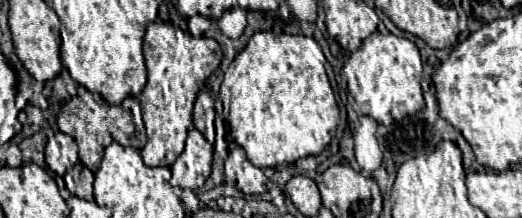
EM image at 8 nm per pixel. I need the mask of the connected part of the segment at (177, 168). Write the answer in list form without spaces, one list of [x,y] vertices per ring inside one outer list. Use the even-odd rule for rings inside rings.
[[[191,130],[185,142],[185,150],[171,166],[171,182],[179,188],[201,188],[211,174],[211,160],[213,160],[213,146],[205,140],[199,130]]]

